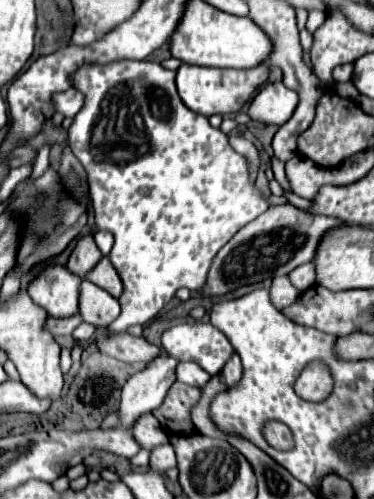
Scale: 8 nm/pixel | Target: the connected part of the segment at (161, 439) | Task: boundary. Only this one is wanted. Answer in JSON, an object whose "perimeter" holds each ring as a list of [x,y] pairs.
{"perimeter":[[[148,412],[148,416],[140,416],[140,420],[136,420],[136,424],[132,426],[132,434],[136,436],[136,440],[142,448],[150,448],[150,450],[168,442],[164,428],[160,426],[160,422],[154,418],[152,412]]]}

